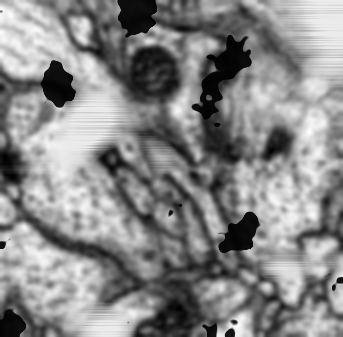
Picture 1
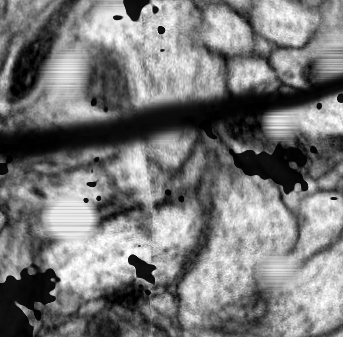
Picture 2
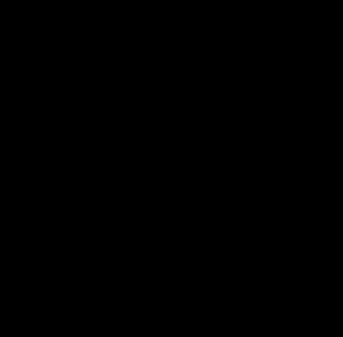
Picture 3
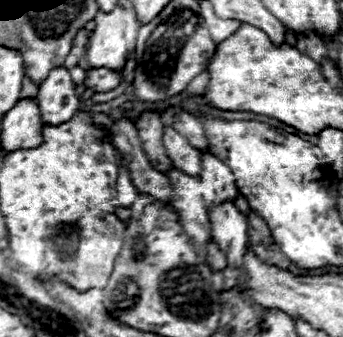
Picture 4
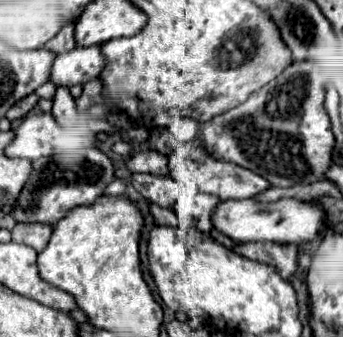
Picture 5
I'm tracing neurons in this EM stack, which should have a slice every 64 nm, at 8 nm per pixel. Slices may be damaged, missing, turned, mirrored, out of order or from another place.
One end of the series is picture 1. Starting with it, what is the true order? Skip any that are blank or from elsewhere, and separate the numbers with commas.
1, 4, 2, 5

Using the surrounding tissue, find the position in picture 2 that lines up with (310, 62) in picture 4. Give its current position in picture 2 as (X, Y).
(251, 302)

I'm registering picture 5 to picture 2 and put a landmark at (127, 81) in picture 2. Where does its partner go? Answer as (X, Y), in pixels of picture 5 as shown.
(204, 58)

